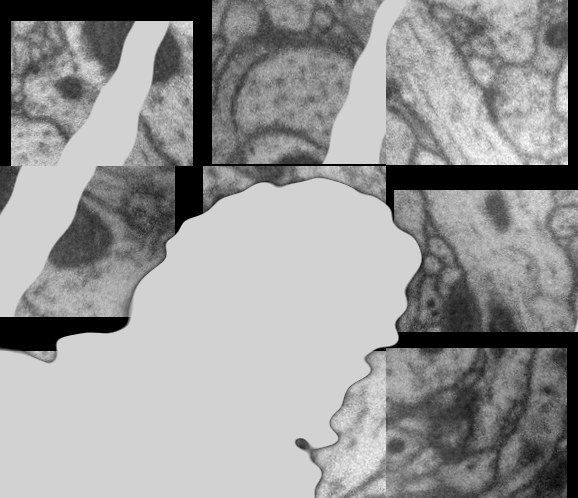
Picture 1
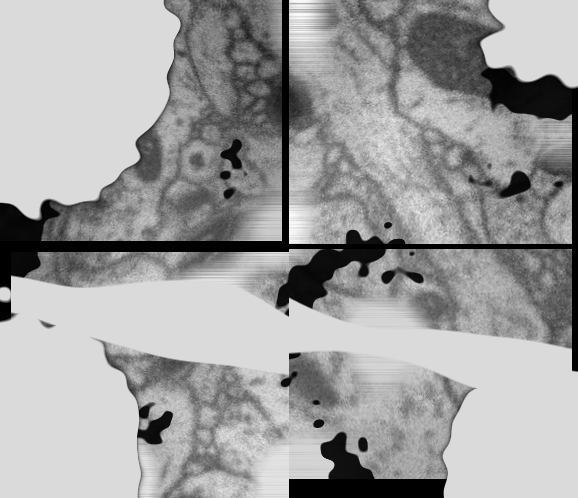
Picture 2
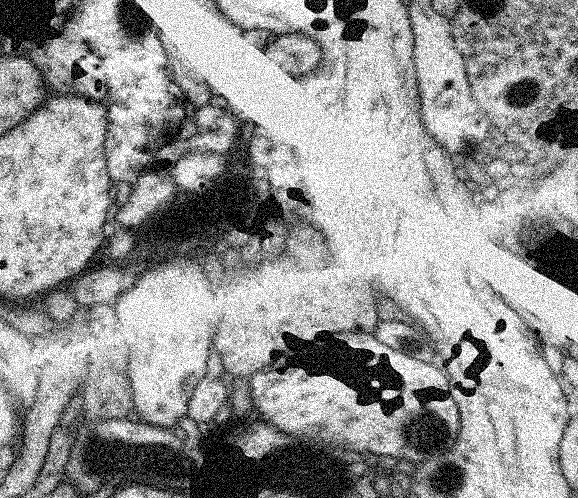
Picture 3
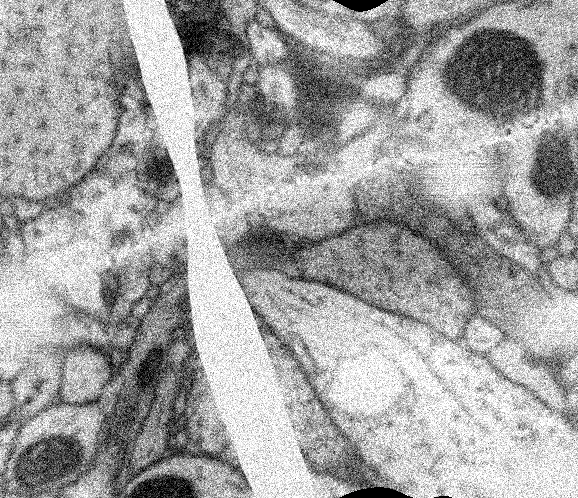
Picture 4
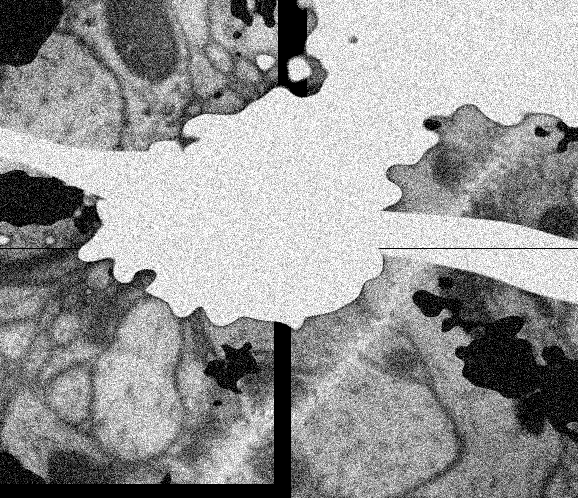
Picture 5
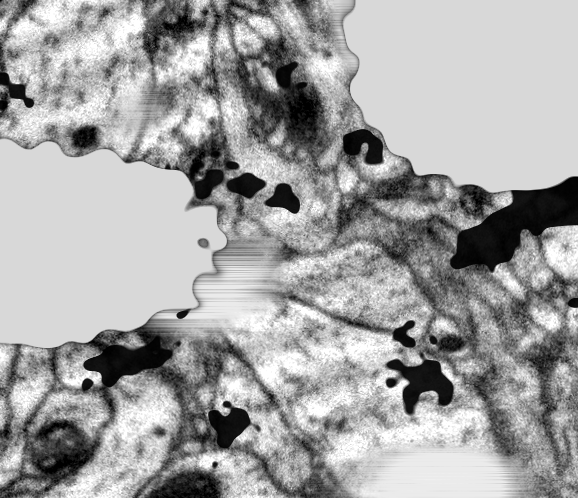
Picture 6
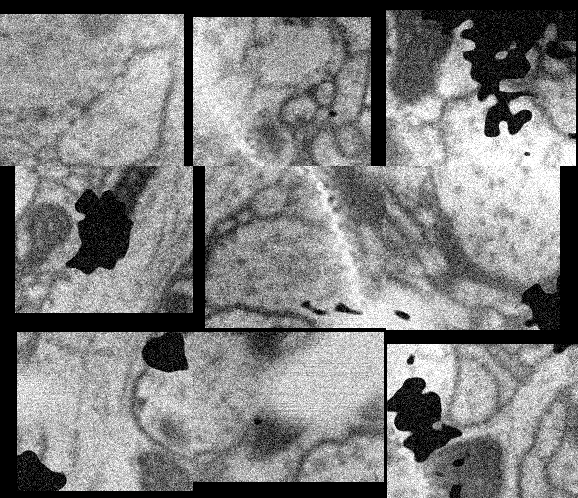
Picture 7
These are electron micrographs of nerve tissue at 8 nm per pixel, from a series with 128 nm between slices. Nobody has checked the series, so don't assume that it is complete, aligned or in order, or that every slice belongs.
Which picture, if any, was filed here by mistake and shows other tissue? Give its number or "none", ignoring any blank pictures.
none

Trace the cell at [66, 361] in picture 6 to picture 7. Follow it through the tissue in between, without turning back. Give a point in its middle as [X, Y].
[475, 397]

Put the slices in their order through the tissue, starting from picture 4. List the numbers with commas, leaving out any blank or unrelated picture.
4, 6, 2, 1, 5, 7, 3

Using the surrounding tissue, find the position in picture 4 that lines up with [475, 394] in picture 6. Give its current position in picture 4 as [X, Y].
[502, 381]

